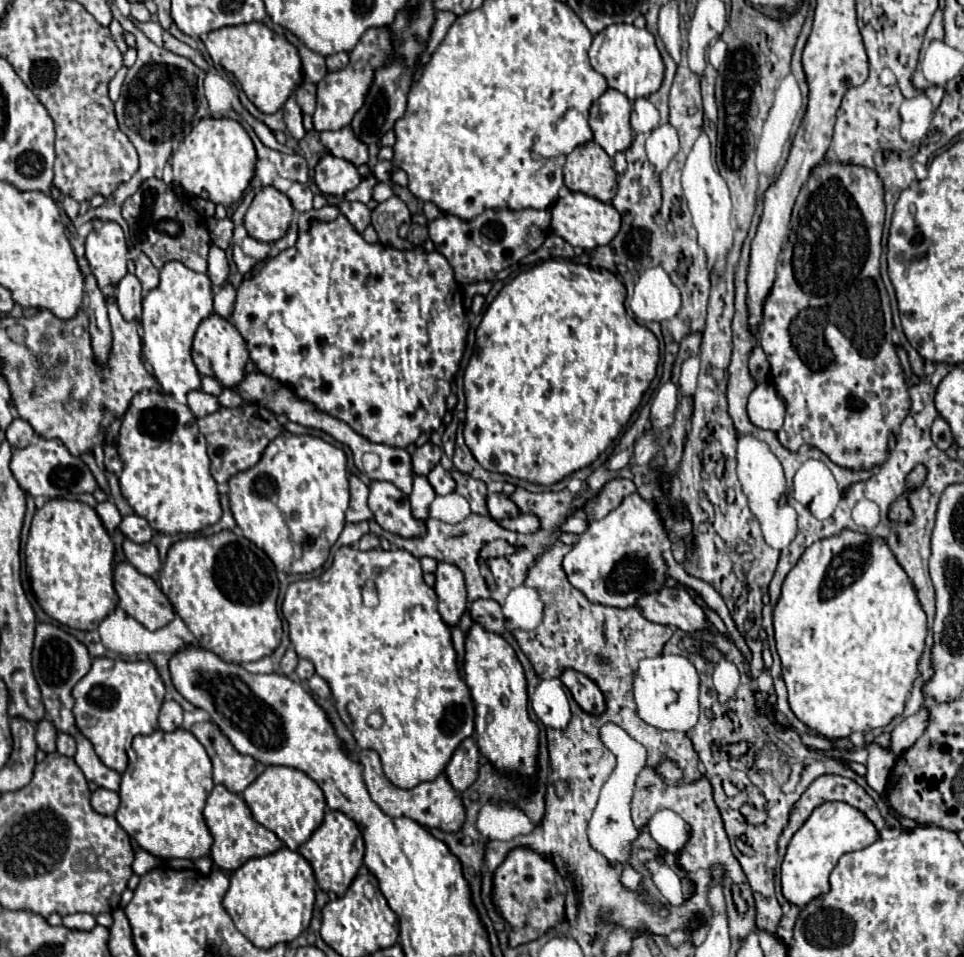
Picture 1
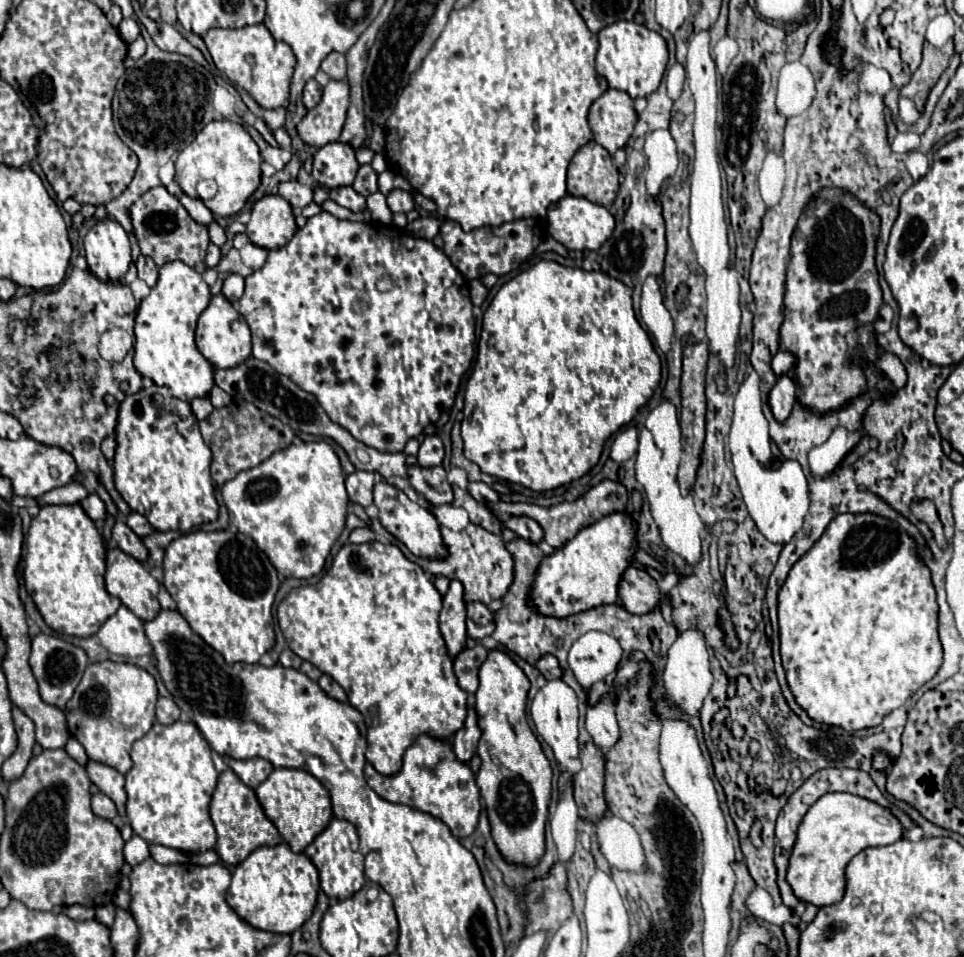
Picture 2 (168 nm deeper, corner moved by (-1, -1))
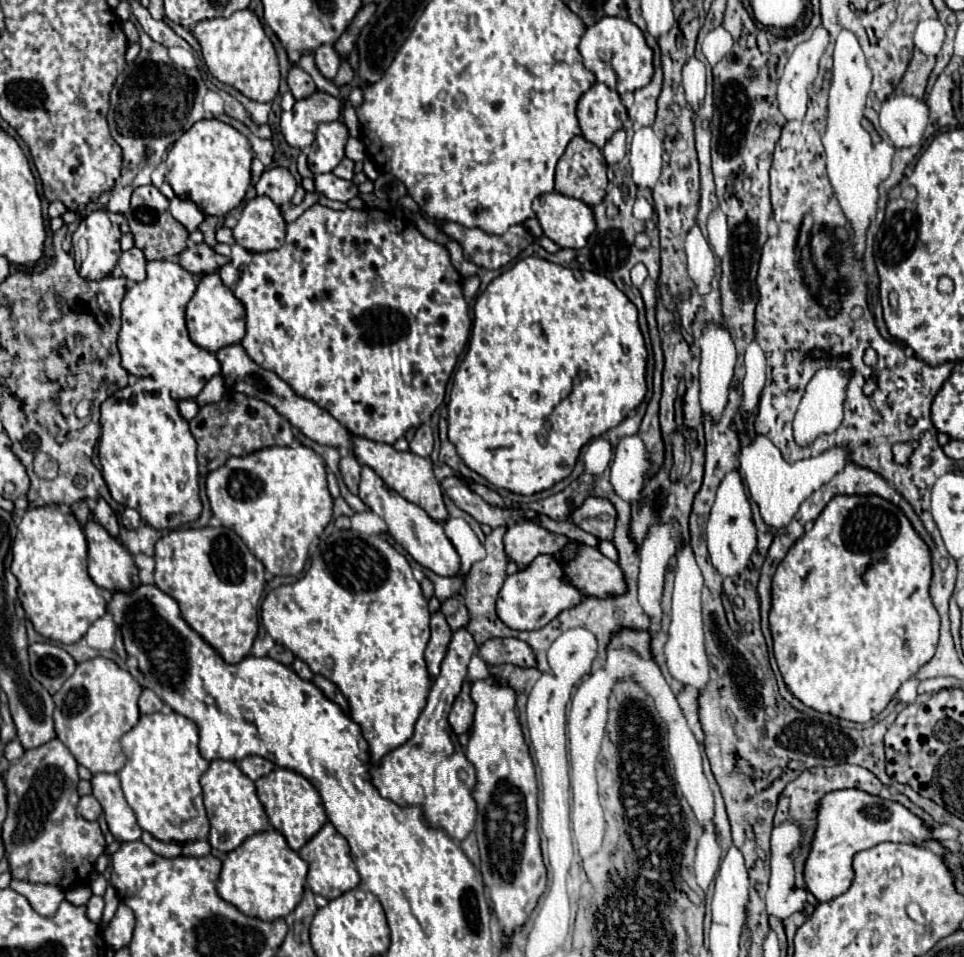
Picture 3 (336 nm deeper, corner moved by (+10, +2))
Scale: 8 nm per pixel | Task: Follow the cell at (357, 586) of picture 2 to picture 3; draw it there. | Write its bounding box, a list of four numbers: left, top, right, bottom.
[261,531,433,763]

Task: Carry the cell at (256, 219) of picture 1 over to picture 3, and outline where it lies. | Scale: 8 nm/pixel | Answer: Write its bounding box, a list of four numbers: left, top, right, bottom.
[233,197,285,253]

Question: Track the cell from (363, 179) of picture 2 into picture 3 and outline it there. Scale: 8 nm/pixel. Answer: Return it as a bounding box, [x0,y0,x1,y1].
[333,157,353,181]

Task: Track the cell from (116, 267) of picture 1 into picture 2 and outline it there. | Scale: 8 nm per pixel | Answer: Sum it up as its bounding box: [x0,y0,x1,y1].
[84,218,132,282]

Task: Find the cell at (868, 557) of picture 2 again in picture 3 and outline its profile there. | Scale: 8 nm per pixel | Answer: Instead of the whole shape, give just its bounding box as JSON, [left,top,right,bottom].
[769,495,939,723]

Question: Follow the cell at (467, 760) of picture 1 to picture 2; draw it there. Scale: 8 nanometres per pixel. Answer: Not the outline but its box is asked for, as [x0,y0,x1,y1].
[452,708,480,762]

